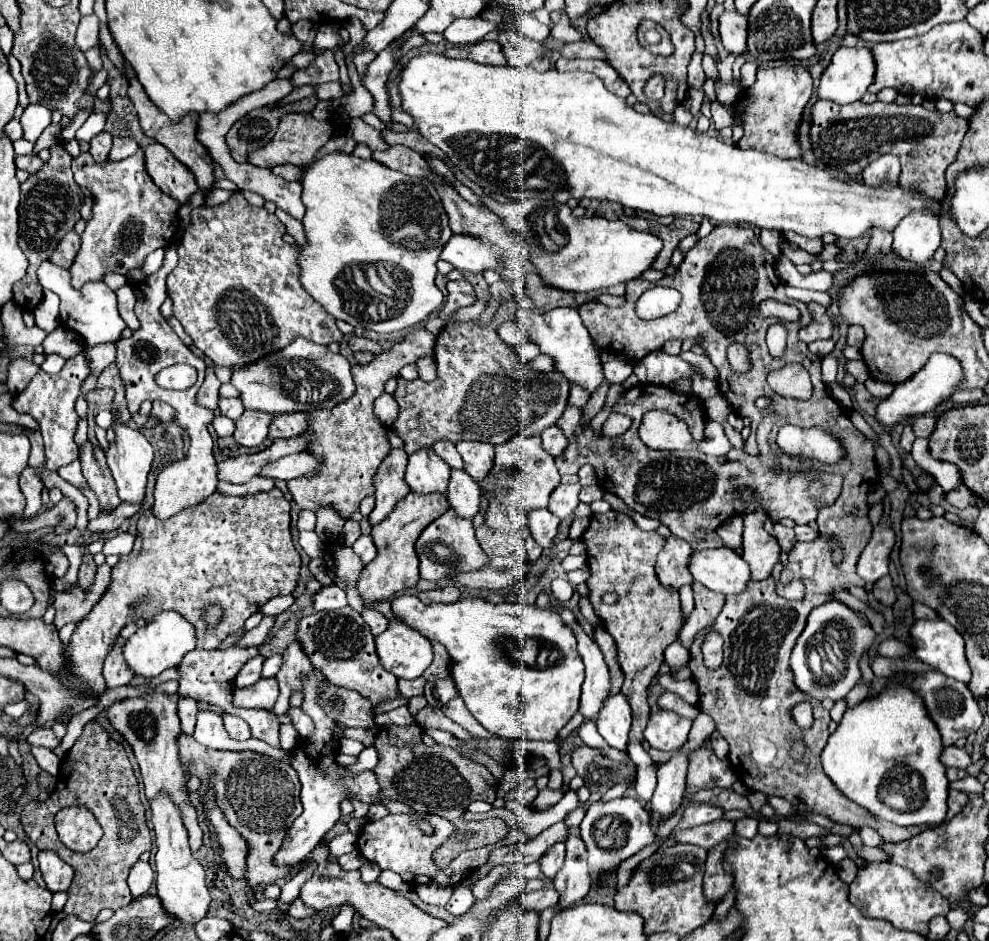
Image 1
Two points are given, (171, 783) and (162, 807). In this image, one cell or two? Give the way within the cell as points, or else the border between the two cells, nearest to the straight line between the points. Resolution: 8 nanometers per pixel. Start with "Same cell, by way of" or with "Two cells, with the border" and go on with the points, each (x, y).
Two cells, with the border (150, 801), (157, 799), (158, 795), (163, 793), (178, 806), (186, 833), (188, 834), (189, 846), (194, 853)

